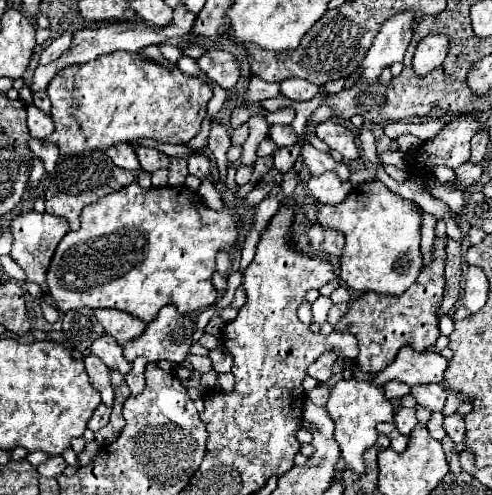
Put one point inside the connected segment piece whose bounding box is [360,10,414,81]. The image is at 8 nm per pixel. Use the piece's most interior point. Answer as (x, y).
(391, 43)

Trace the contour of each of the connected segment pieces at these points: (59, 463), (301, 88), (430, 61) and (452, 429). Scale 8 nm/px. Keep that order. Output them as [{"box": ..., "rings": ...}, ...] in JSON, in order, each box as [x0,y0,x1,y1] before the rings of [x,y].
[{"box":[38,455,66,477],"rings":[[[62,455],[50,457],[48,461],[44,461],[44,463],[38,465],[38,473],[40,473],[42,477],[58,477],[64,469],[66,469],[66,461],[64,461]]]},{"box":[280,77,320,101],"rings":[[[290,77],[280,83],[280,91],[292,101],[310,101],[320,91],[320,87],[298,77]]]},{"box":[412,33,448,77],"rings":[[[440,33],[426,35],[418,43],[416,53],[414,53],[414,61],[412,61],[414,75],[424,77],[430,71],[438,69],[442,65],[442,61],[446,59],[446,55],[448,55],[448,37],[444,37]]]},{"box":[444,413,466,443],"rings":[[[452,413],[452,415],[446,415],[446,417],[444,417],[444,429],[446,429],[448,437],[450,437],[454,443],[462,443],[464,437],[466,437],[464,417],[458,415],[458,413]]]}]

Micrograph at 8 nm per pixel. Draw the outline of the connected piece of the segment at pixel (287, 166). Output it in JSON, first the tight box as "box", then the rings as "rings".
{"box":[274,145,300,175],"rings":[[[292,145],[288,149],[278,149],[274,153],[274,167],[284,175],[284,173],[288,173],[288,171],[294,169],[294,163],[296,163],[298,155],[300,155],[298,145]]]}

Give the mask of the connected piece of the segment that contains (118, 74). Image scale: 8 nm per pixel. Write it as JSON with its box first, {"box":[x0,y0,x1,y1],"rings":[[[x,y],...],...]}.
{"box":[46,51,212,153],"rings":[[[114,51],[110,55],[100,55],[90,63],[68,65],[50,81],[46,93],[52,101],[50,117],[56,123],[56,131],[46,141],[56,143],[60,153],[104,151],[110,145],[134,143],[138,137],[152,137],[162,143],[186,143],[200,131],[206,117],[206,105],[212,99],[212,87],[206,81],[188,77],[178,67],[164,67],[130,51]]]}

